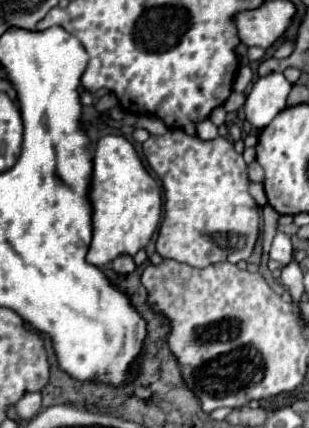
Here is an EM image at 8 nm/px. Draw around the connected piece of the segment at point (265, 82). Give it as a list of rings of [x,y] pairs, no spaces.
[[[269,74],[259,78],[253,84],[253,90],[243,108],[245,118],[257,128],[269,126],[271,120],[285,108],[289,90],[291,84],[285,80],[283,74]]]

